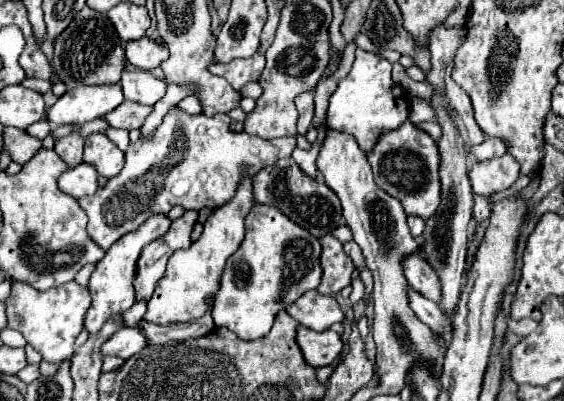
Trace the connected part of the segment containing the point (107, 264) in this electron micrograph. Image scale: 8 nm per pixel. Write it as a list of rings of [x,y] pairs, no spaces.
[[[157,214],[151,216],[139,230],[129,232],[129,236],[123,236],[121,240],[117,240],[117,244],[113,244],[113,248],[107,250],[105,258],[97,262],[97,268],[89,280],[89,292],[91,292],[91,308],[85,316],[85,330],[89,334],[95,334],[101,330],[103,322],[109,320],[113,314],[121,314],[125,310],[129,310],[135,302],[135,290],[133,290],[133,282],[137,276],[137,260],[139,254],[143,250],[143,246],[147,246],[149,242],[157,240],[159,236],[163,236],[169,230],[169,218],[165,214]]]

